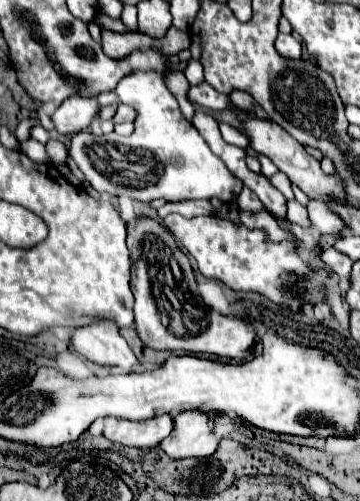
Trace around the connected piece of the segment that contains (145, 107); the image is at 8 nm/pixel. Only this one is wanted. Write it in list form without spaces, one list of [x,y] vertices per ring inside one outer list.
[[[134,70],[134,74],[118,82],[116,94],[122,104],[130,104],[138,112],[132,136],[94,136],[90,132],[78,132],[70,140],[70,154],[94,190],[110,196],[130,196],[138,202],[152,202],[156,198],[170,202],[218,198],[230,204],[238,198],[244,182],[212,154],[204,138],[198,140],[200,132],[182,116],[176,98],[168,92],[158,72]]]

